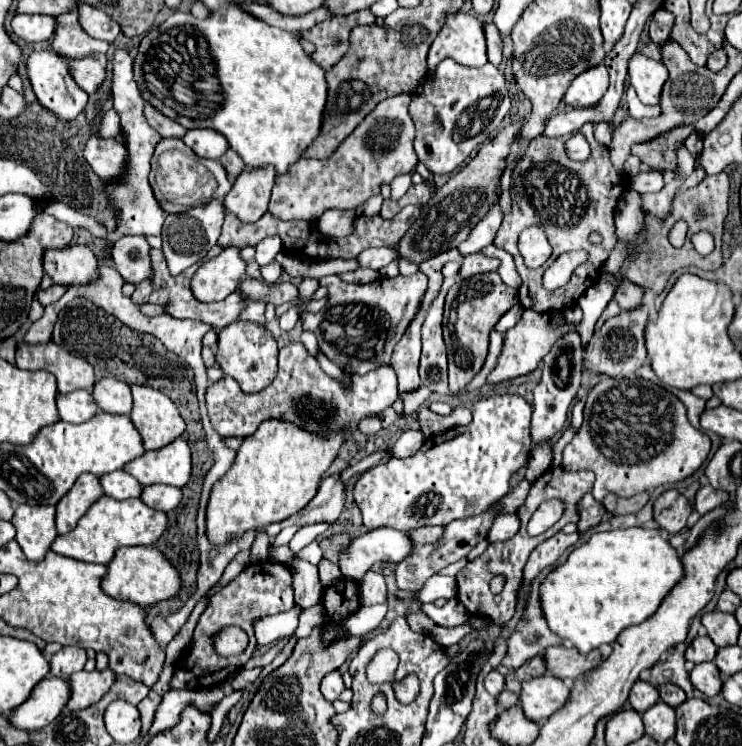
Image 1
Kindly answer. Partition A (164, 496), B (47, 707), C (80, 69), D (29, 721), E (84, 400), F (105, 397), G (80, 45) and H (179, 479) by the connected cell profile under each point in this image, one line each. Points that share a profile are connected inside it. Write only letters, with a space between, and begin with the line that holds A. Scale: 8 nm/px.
A
B D
C
E
F
G
H

